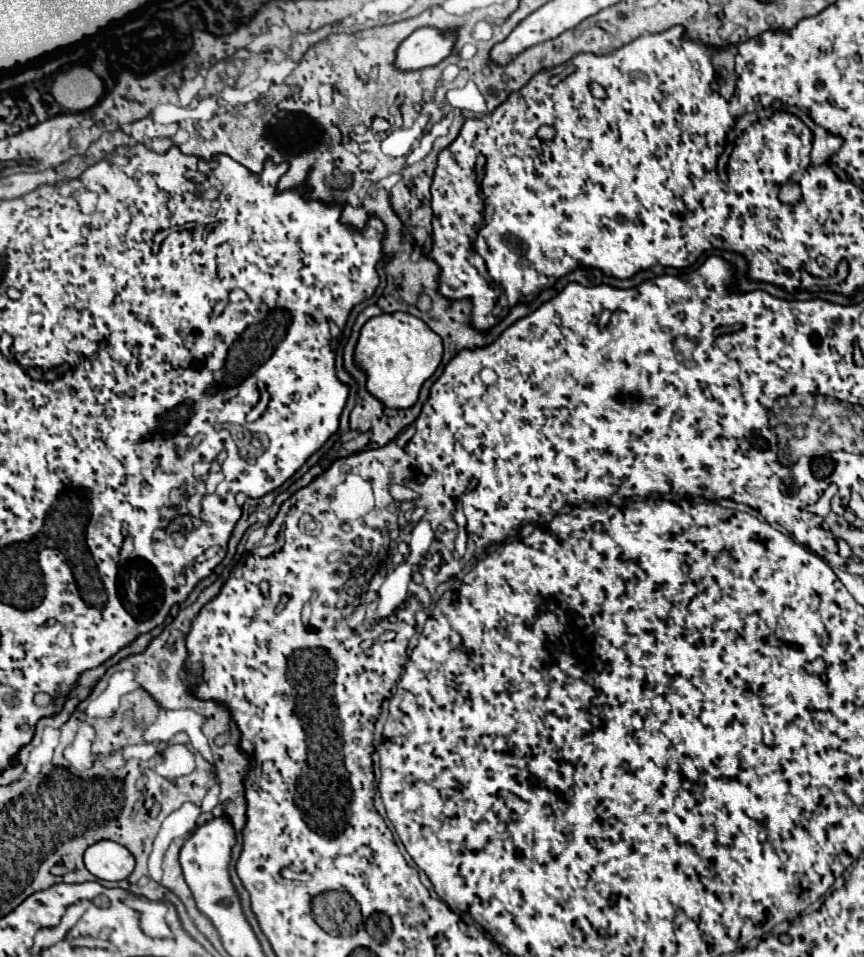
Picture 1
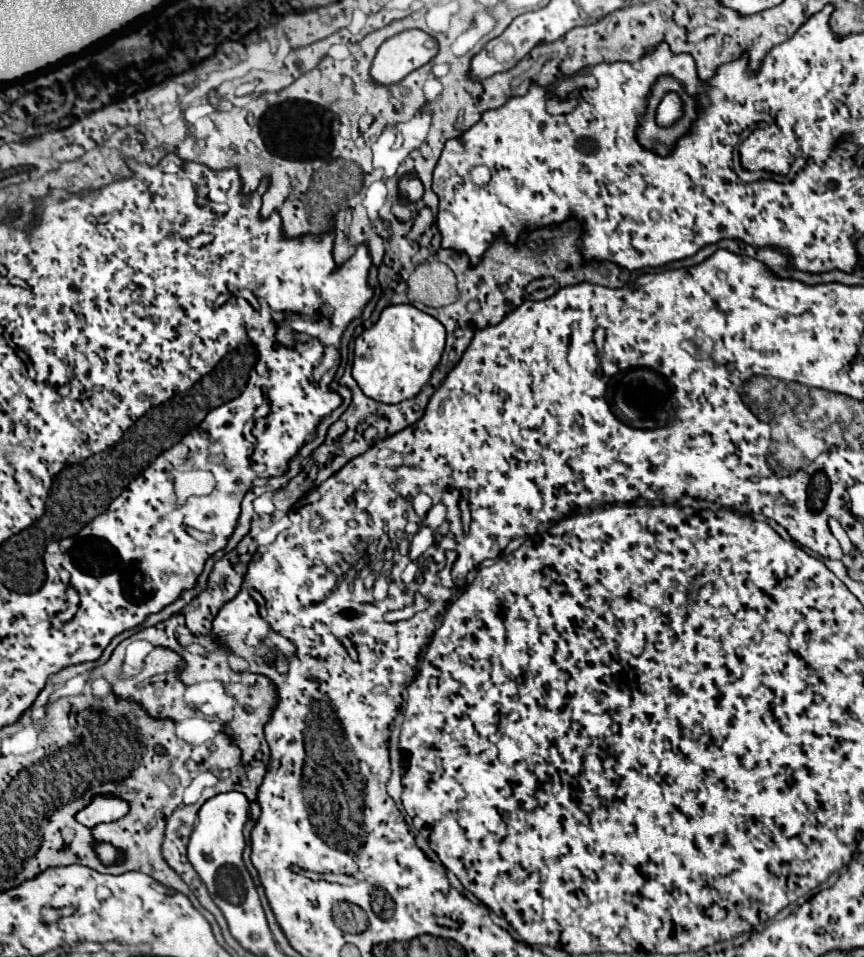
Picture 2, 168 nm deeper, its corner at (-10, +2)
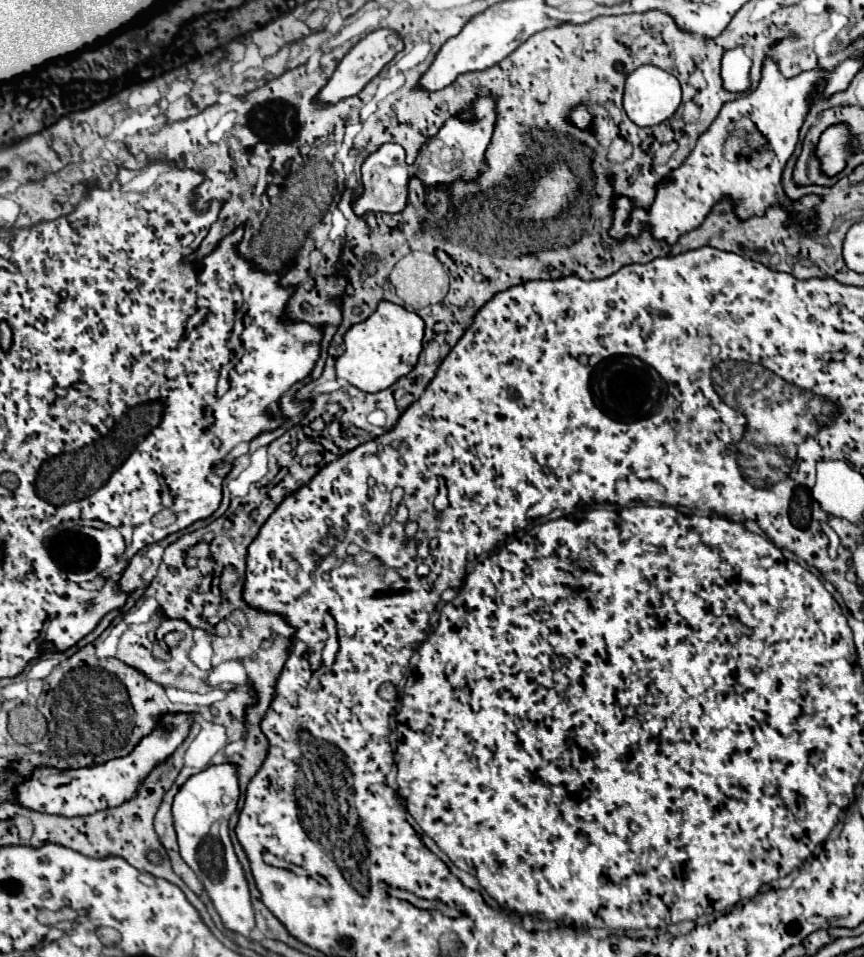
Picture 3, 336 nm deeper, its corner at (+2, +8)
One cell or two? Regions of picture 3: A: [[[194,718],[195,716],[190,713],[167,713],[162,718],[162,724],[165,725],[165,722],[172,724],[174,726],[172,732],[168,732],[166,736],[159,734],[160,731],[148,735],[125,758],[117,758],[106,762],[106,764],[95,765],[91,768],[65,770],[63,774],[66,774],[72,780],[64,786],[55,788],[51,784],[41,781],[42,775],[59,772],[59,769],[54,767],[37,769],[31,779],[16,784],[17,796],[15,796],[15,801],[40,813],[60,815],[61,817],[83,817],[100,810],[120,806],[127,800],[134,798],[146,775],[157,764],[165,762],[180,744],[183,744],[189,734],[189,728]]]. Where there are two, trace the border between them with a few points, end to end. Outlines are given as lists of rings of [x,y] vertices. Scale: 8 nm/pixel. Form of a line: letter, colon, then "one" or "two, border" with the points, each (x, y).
A: one

